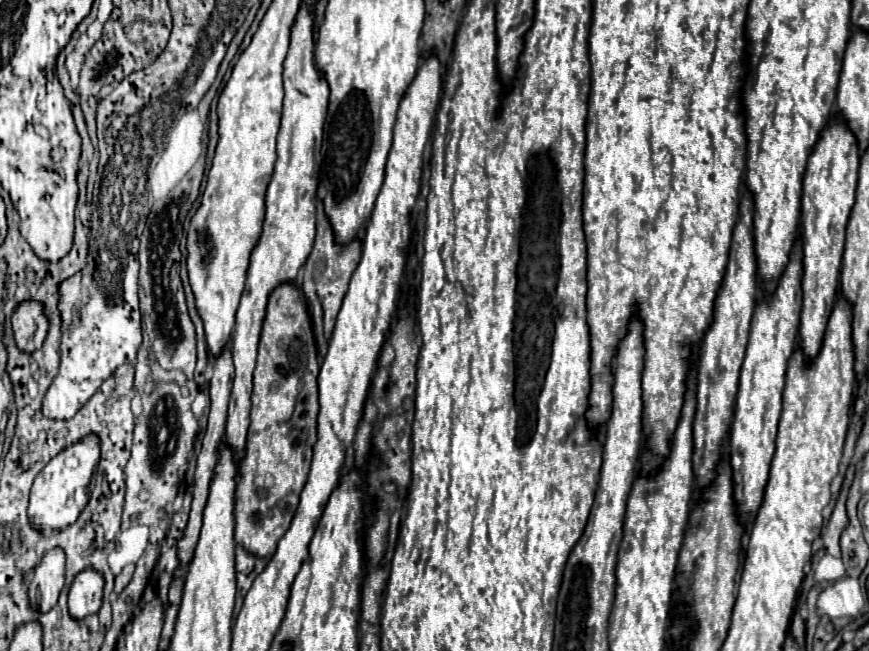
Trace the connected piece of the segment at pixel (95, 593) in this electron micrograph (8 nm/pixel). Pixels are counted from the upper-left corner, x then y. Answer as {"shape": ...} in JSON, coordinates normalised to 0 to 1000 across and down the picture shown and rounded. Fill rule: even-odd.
{"shape":[[[106,874],[94,877],[78,911],[78,939],[85,951],[97,951],[101,945],[110,945],[117,929],[117,883]]]}

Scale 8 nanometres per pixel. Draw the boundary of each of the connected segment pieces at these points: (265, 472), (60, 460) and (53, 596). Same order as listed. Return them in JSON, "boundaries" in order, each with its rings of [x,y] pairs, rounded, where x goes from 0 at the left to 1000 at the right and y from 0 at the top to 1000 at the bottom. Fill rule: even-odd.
{"boundaries":[[[[322,435],[311,453],[306,469],[306,487],[301,496],[299,527],[297,527],[297,558],[292,570],[292,604],[290,604],[290,634],[288,659],[283,677],[283,702],[276,714],[276,733],[272,742],[269,763],[269,828],[278,834],[283,846],[311,859],[318,846],[322,825],[334,810],[338,782],[343,779],[343,763],[348,745],[352,742],[352,727],[357,720],[359,684],[364,677],[364,641],[366,641],[366,539],[359,508],[359,493],[352,465],[345,459],[345,447],[338,435]]],[[[101,668],[90,684],[83,684],[81,690],[74,690],[62,705],[58,705],[58,711],[44,727],[37,745],[35,776],[32,776],[32,797],[44,819],[71,816],[90,797],[90,791],[101,776],[104,754],[106,754],[104,742],[113,708],[115,708],[113,671]]],[[[60,843],[39,874],[32,892],[32,917],[39,939],[55,942],[64,929],[69,905],[74,902],[74,859],[71,843]]]]}

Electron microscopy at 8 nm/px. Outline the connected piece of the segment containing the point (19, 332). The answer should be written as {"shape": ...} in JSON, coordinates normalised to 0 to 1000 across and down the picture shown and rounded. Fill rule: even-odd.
{"shape":[[[41,462],[23,465],[14,484],[14,508],[21,536],[28,542],[39,542],[46,536],[55,508],[55,493],[48,469]]]}

